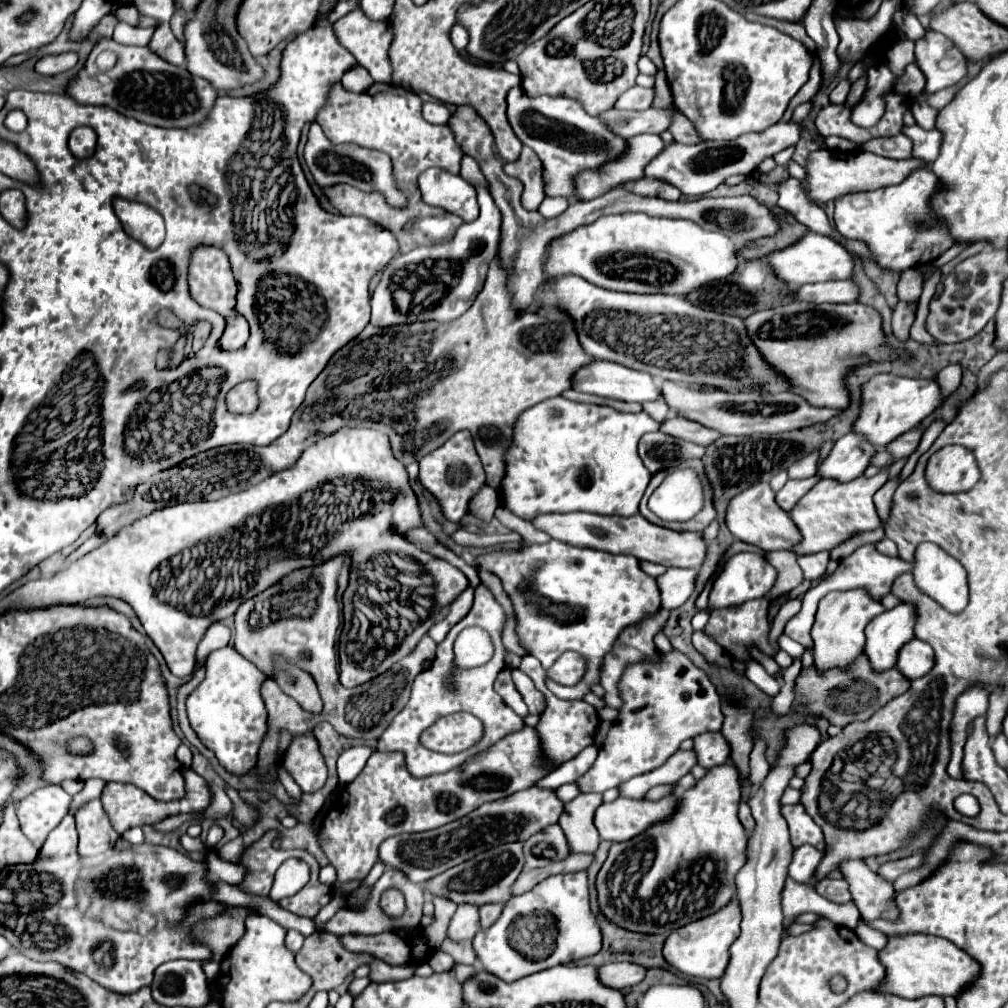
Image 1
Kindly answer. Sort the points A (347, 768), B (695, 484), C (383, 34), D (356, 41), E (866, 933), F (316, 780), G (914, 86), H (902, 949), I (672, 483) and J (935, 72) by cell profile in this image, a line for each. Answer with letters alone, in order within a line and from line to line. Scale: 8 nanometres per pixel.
A
B I
C D
E
F
G
H
J

